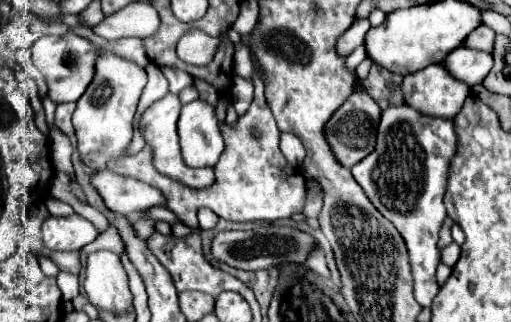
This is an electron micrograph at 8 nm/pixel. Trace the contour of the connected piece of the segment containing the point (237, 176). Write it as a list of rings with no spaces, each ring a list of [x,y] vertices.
[[[256,75],[254,101],[246,115],[238,119],[234,129],[226,123],[222,123],[220,127],[226,149],[214,167],[216,181],[210,187],[194,189],[156,171],[156,167],[152,165],[152,149],[148,145],[128,159],[116,159],[116,163],[108,163],[108,169],[134,179],[144,179],[146,183],[152,183],[152,187],[164,191],[164,195],[168,195],[166,207],[172,209],[180,217],[180,221],[192,229],[196,229],[196,213],[200,207],[208,207],[218,217],[228,221],[276,221],[300,213],[300,209],[304,207],[306,191],[304,177],[300,175],[300,171],[292,169],[286,163],[282,151],[278,149],[280,131],[276,127],[276,121],[272,119],[272,113],[268,111],[268,103],[264,99],[264,83]]]

